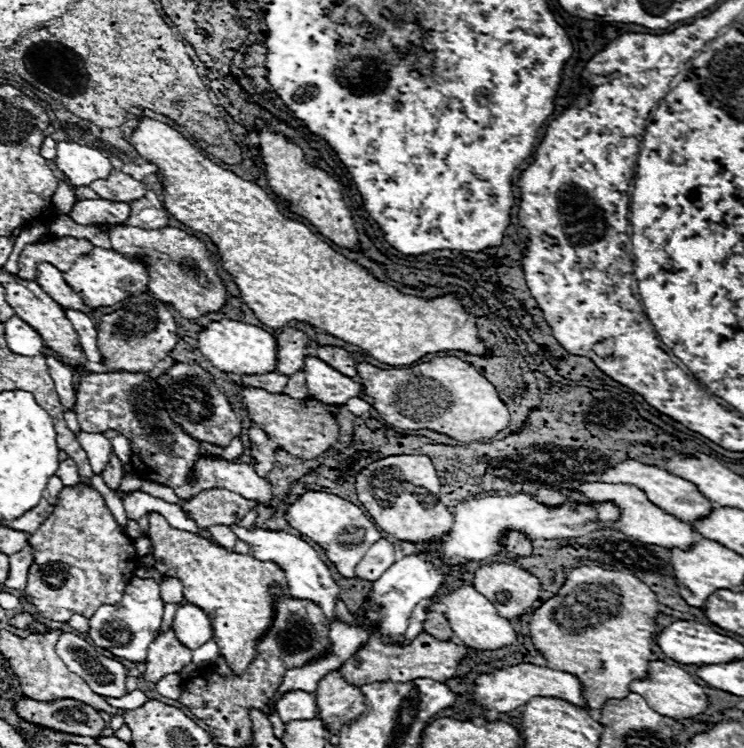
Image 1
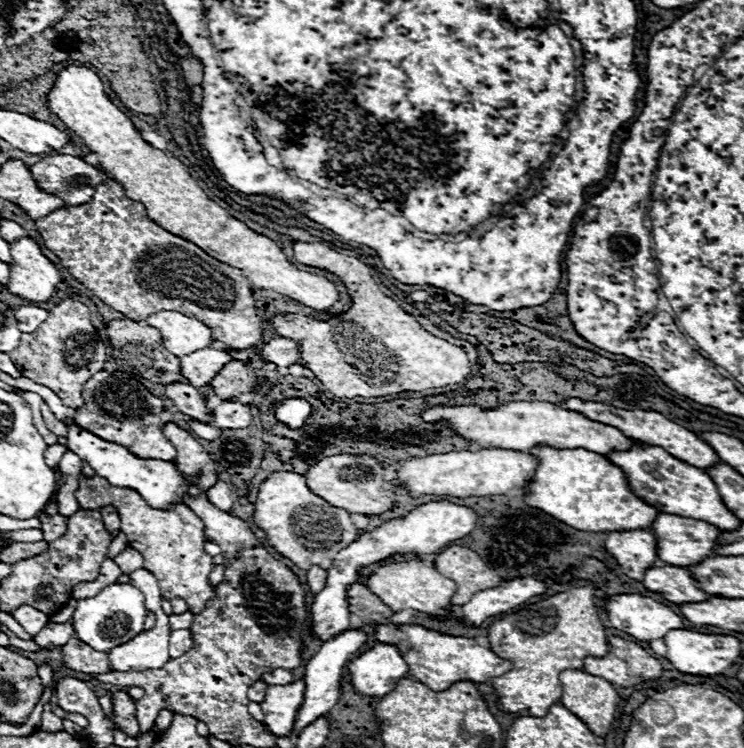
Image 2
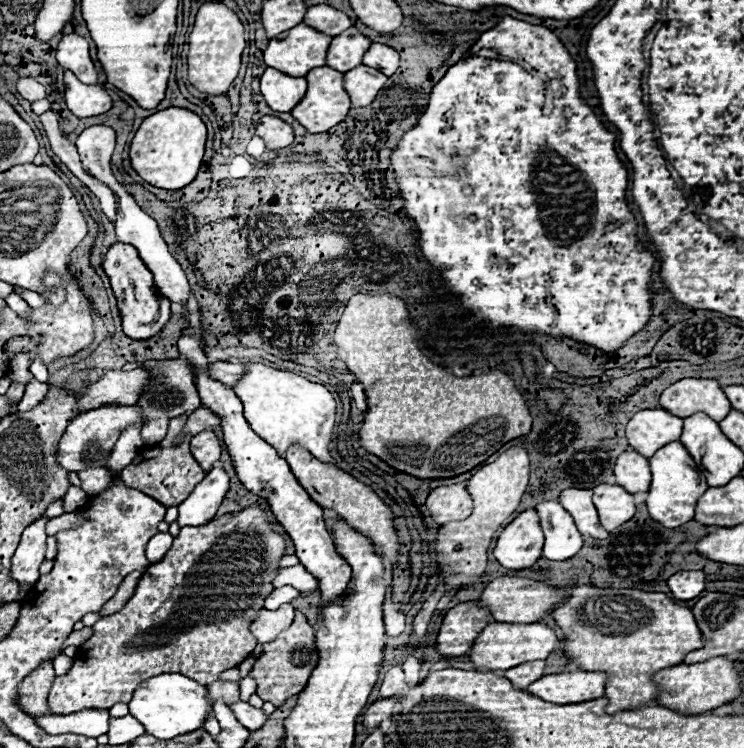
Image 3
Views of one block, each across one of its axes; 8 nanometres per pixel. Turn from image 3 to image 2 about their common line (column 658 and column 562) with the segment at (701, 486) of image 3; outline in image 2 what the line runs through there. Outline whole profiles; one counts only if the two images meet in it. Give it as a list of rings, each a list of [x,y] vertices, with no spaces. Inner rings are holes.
[[[548,444],[528,450],[536,456],[536,472],[524,490],[524,500],[532,508],[554,516],[556,520],[590,532],[608,530],[650,530],[658,514],[654,506],[648,506],[632,494],[628,480],[620,468],[604,460],[604,456],[588,452],[584,448],[558,450]]]

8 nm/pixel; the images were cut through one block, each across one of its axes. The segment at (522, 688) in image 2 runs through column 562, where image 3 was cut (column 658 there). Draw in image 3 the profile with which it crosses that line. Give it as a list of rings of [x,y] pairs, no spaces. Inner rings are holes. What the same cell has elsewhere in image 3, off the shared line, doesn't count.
[[[582,572],[578,576],[574,586],[570,588],[566,602],[558,604],[552,610],[552,616],[564,636],[562,654],[568,660],[576,662],[580,666],[580,670],[606,672],[608,680],[606,680],[606,694],[604,696],[610,702],[606,712],[634,710],[634,708],[648,706],[656,698],[656,692],[658,692],[658,688],[652,684],[652,674],[658,670],[680,664],[682,656],[686,656],[686,652],[692,652],[694,648],[702,648],[702,634],[694,622],[690,608],[674,604],[662,592],[592,586],[590,576],[586,572]]]

